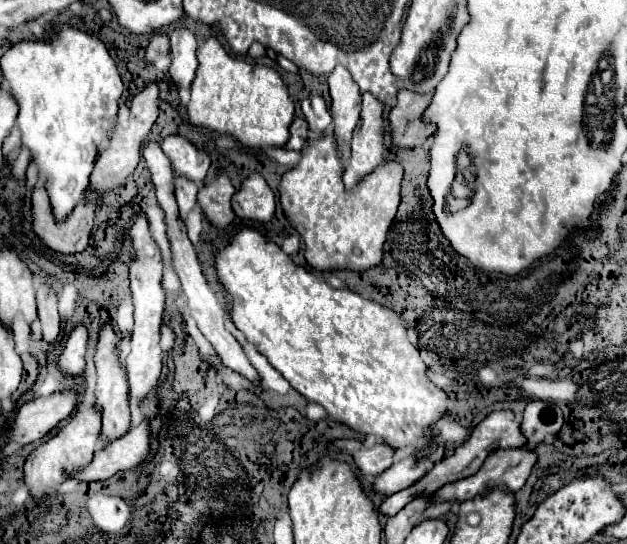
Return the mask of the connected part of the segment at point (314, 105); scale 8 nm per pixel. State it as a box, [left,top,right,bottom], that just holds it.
[301,95,331,137]

